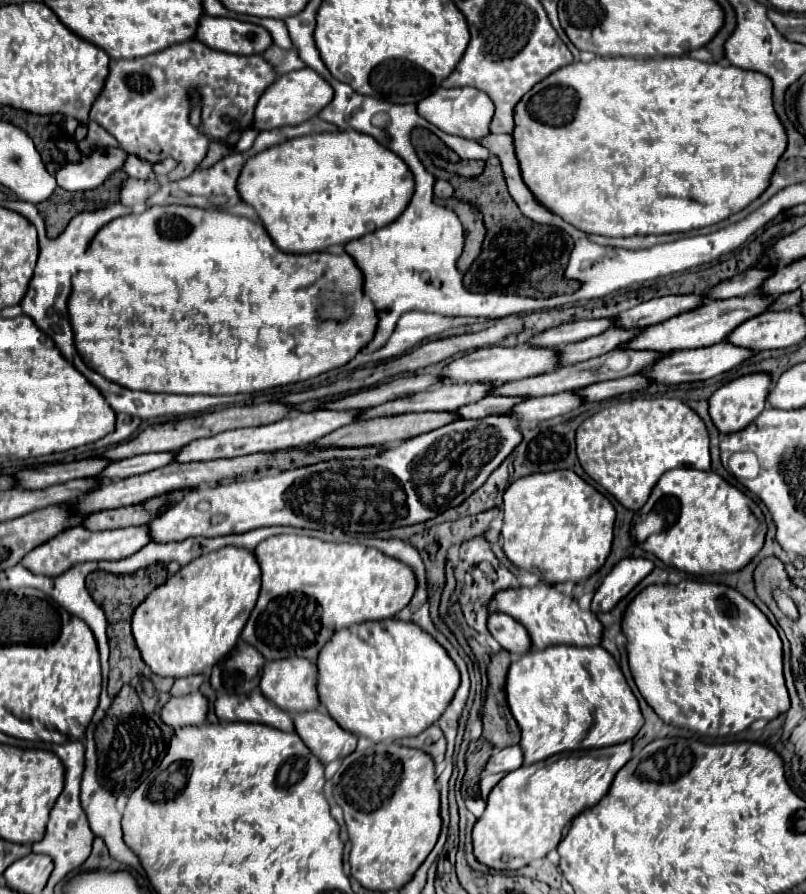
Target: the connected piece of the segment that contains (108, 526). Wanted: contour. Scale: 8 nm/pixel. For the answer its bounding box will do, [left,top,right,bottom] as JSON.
[83,494,175,530]

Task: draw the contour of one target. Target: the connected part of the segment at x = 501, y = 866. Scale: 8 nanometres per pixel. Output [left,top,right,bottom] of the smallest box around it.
[473,742,633,870]

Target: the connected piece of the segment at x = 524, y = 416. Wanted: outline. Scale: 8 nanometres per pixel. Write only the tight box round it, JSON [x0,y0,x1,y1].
[511,390,583,422]

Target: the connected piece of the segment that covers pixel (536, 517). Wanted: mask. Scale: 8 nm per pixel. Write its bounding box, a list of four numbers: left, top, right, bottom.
[503,470,615,586]

